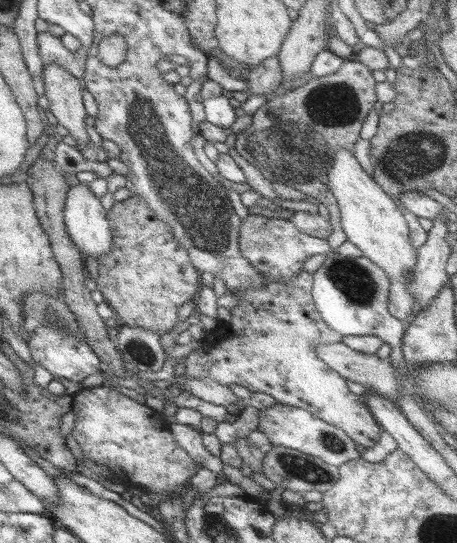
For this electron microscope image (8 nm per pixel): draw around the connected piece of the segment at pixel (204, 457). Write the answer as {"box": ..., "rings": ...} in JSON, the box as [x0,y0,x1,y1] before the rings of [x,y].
{"box":[170,424,223,477],"rings":[[[171,424],[170,432],[174,442],[182,448],[196,463],[202,464],[204,469],[212,471],[219,477],[223,475],[222,460],[218,456],[212,456],[203,446],[202,433],[199,428],[186,426],[184,424]]]}

